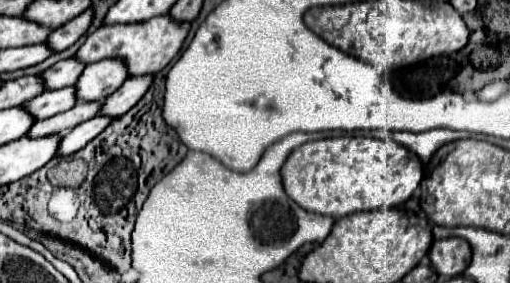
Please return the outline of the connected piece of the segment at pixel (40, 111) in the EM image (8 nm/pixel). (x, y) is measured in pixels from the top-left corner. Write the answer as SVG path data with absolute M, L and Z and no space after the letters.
M74 87L66 89L54 89L54 91L44 91L42 95L34 97L32 101L24 103L26 109L36 117L36 119L48 119L64 109L72 109L76 105L78 97L74 97Z

